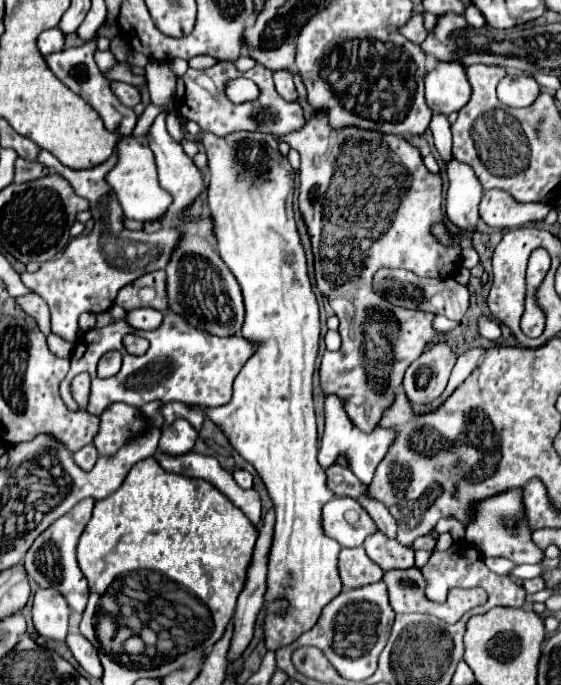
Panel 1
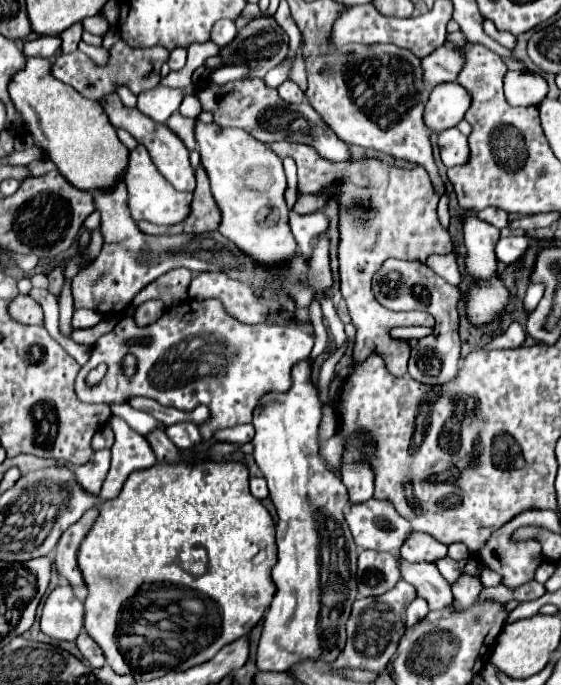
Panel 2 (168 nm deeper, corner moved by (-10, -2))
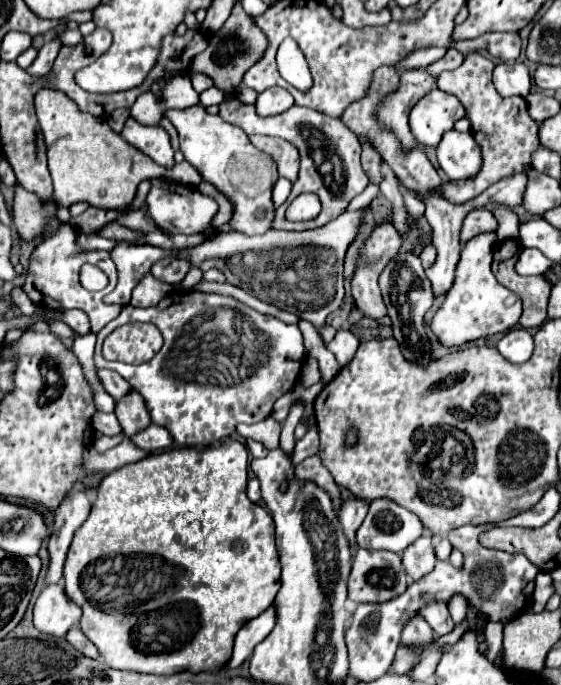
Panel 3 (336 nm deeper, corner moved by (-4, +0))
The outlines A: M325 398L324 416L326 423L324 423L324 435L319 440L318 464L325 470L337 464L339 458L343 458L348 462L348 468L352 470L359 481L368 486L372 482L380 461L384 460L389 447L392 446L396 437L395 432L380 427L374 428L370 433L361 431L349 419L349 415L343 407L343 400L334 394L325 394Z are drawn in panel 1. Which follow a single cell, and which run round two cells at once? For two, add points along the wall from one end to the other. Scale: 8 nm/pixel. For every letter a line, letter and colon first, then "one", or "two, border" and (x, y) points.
A: one

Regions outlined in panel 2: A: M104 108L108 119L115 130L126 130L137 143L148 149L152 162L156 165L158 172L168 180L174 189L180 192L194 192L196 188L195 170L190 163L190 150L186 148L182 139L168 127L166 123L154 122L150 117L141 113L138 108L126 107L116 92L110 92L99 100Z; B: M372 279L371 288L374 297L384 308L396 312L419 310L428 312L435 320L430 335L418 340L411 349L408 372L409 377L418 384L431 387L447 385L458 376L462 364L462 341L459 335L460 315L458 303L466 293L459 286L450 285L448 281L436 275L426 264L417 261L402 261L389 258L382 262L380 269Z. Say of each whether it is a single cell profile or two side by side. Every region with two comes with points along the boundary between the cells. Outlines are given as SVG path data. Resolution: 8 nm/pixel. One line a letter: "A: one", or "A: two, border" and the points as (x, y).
A: one
B: one

